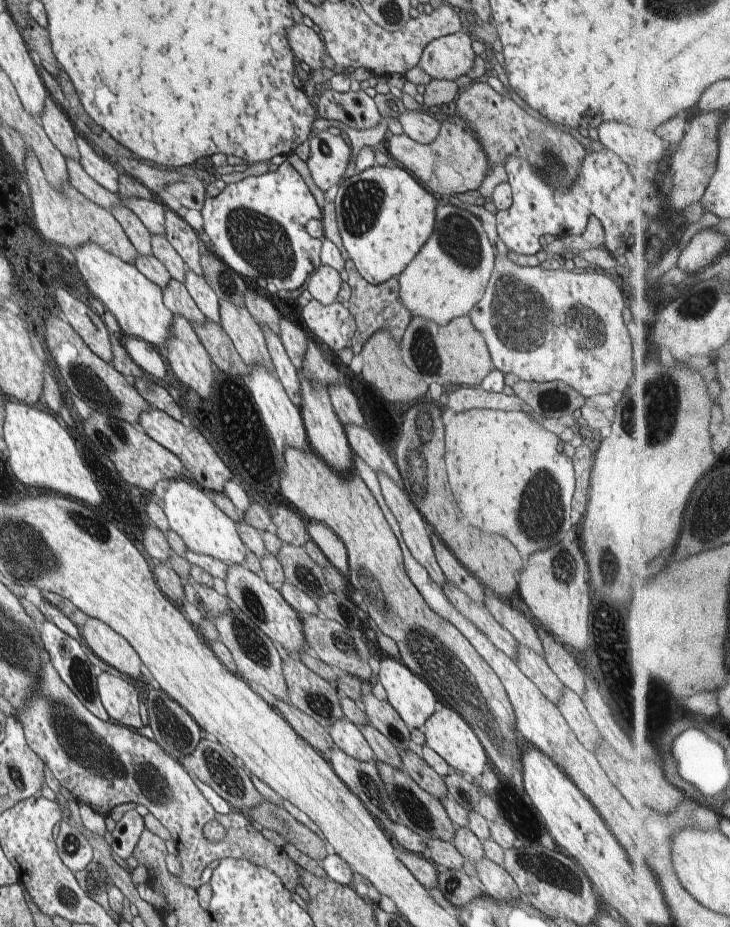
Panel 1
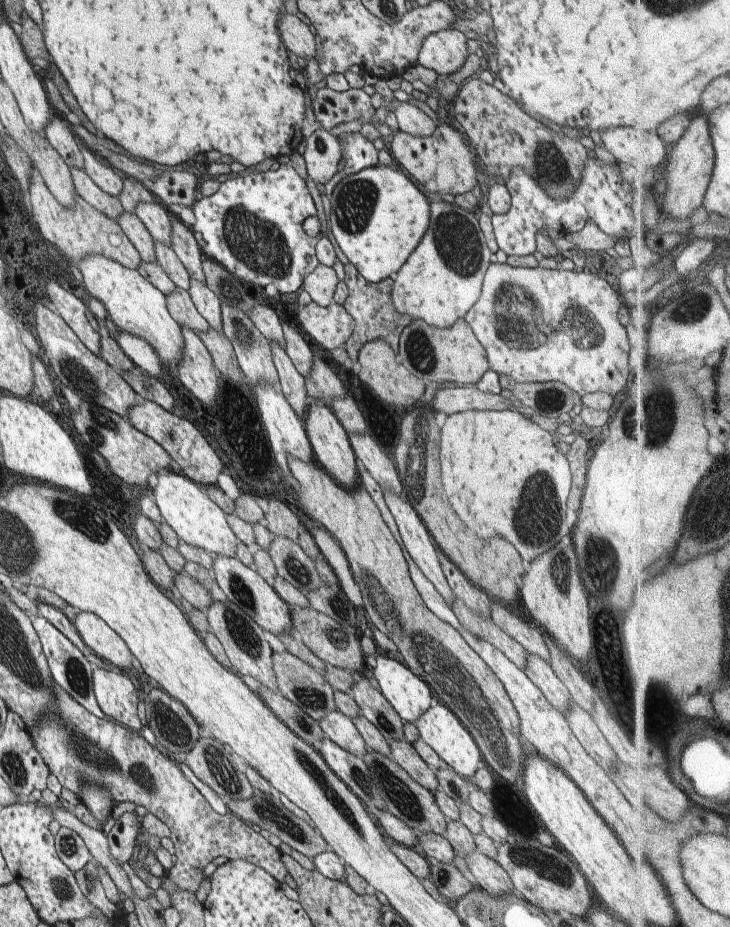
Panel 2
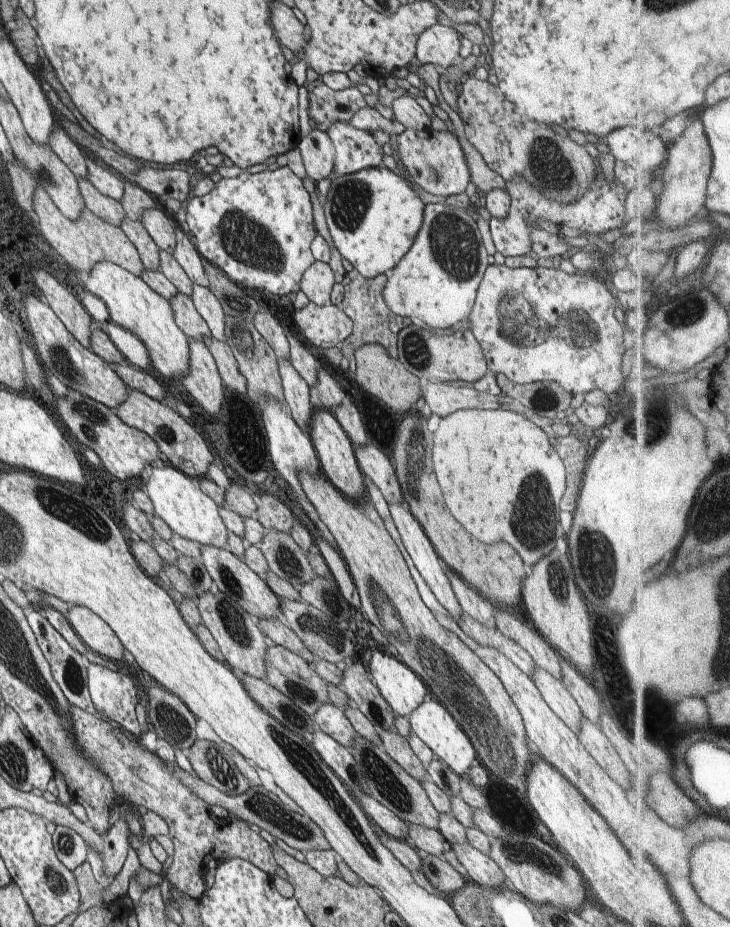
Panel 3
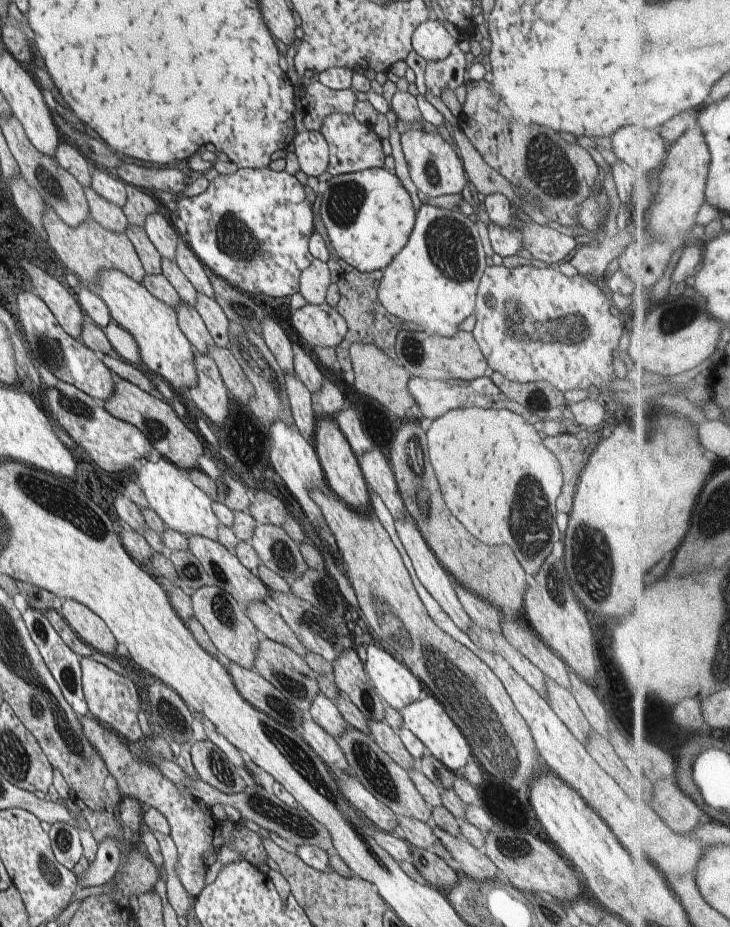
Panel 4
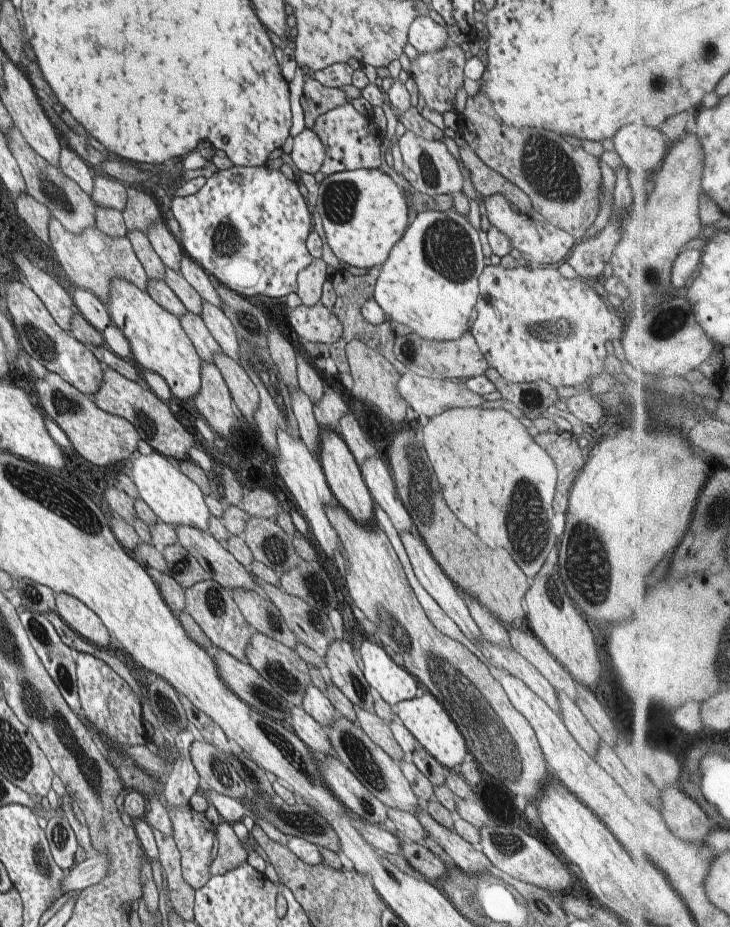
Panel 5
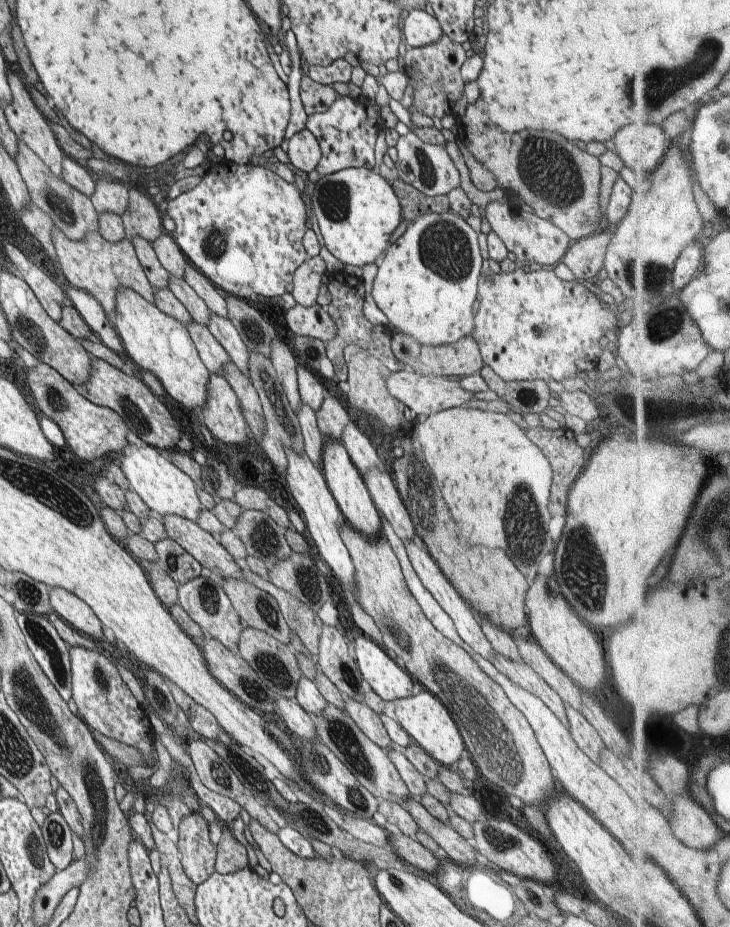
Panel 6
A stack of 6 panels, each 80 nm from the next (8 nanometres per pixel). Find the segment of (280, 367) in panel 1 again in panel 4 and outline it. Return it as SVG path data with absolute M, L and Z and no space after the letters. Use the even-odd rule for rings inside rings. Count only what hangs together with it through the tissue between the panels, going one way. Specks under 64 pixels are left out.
M285 374L285 386L290 409L294 418L294 426L302 434L302 438L314 446L316 424L318 418L312 409L311 393L296 378L295 374Z

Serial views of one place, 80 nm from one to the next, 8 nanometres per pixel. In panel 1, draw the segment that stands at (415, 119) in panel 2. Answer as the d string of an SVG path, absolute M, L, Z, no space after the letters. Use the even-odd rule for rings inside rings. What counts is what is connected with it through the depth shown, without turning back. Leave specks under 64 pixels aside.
M406 110L404 114L398 116L397 120L403 133L419 144L430 144L432 140L436 140L441 128L440 122L424 110Z

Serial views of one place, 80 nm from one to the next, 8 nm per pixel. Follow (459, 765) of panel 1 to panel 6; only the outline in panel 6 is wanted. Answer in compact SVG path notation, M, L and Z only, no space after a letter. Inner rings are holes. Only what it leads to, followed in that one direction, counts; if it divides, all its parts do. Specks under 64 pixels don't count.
M429 691L420 692L416 696L394 700L394 714L399 725L431 758L446 767L455 767L460 754L465 750L463 739L460 738L459 728L452 721L451 714L443 703Z

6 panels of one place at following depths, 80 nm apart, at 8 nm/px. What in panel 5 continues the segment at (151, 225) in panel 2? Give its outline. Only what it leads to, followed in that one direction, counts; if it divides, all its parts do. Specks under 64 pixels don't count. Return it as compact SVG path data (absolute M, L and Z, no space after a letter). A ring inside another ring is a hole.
M162 219L148 228L147 238L167 269L180 273L183 250Z

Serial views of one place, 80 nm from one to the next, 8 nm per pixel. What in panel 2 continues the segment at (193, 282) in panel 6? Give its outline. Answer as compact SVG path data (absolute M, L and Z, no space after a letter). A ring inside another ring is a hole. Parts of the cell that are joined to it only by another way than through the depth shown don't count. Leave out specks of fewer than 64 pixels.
M171 216L171 247L189 272L190 278L205 282L202 246L198 237L178 216Z

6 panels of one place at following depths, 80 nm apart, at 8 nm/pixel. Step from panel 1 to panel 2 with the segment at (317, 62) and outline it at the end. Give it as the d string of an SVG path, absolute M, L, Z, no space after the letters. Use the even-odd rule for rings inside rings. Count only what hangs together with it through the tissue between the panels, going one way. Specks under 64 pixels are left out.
M286 12L279 20L278 30L288 51L302 59L315 58L316 28L312 24L308 26L298 17Z

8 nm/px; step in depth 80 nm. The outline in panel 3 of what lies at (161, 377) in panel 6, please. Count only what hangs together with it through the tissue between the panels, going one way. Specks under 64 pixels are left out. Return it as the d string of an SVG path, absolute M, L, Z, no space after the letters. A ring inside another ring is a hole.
M98 262L87 275L82 276L82 288L98 296L106 307L110 321L131 334L146 346L150 365L166 378L188 376L190 344L186 334L176 325L174 312L168 300L156 294L141 277L130 274L112 262Z

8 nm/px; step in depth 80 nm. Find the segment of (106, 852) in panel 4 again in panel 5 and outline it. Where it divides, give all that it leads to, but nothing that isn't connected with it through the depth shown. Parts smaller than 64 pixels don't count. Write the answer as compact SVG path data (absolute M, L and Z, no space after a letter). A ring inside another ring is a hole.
M97 852L93 856L88 856L87 860L76 863L70 868L70 871L64 874L64 880L60 884L62 894L70 891L82 891L93 886L96 882L104 880L108 866L110 866L108 854L104 856L104 854Z

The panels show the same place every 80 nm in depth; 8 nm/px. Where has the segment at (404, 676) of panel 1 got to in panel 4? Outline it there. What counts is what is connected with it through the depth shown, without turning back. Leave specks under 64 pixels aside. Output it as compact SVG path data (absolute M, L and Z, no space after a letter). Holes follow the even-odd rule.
M375 644L366 646L366 653L364 672L388 705L399 712L404 706L419 700L423 684L403 663L394 660L390 652Z

